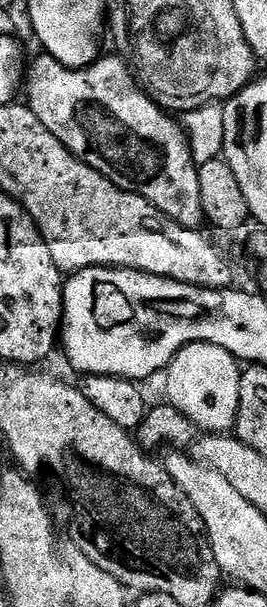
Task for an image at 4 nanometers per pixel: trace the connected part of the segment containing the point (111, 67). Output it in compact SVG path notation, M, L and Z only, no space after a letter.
M43 52L40 53L40 55L40 58L35 58L32 62L30 59L29 65L25 70L25 94L27 90L25 105L31 109L33 116L37 116L37 120L41 120L41 124L45 124L45 128L47 128L53 136L57 136L57 140L61 140L61 144L65 144L65 148L73 157L79 158L85 164L89 164L89 168L101 172L101 176L108 178L117 188L127 190L131 194L136 194L145 200L149 200L149 204L153 204L159 209L164 218L172 218L173 221L179 222L182 226L188 228L199 228L199 225L204 225L205 219L203 209L201 208L201 194L199 188L199 167L196 166L193 156L191 155L191 146L187 142L187 135L182 125L180 125L168 111L162 110L155 101L146 95L139 85L136 75L133 73L132 67L128 65L128 63L126 66L119 58L100 56L95 59L95 62L91 66L85 66L82 70L71 70L68 66L62 66L62 64L49 53Z

